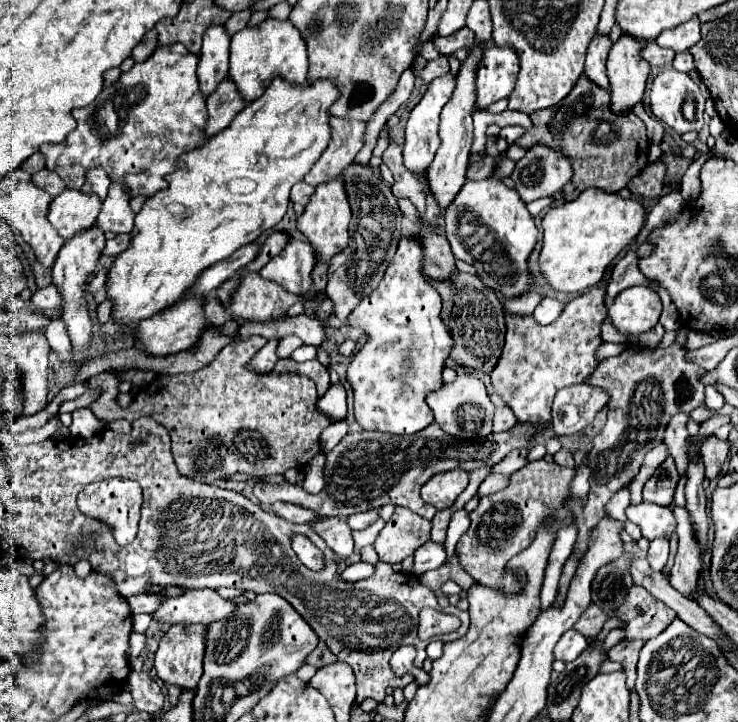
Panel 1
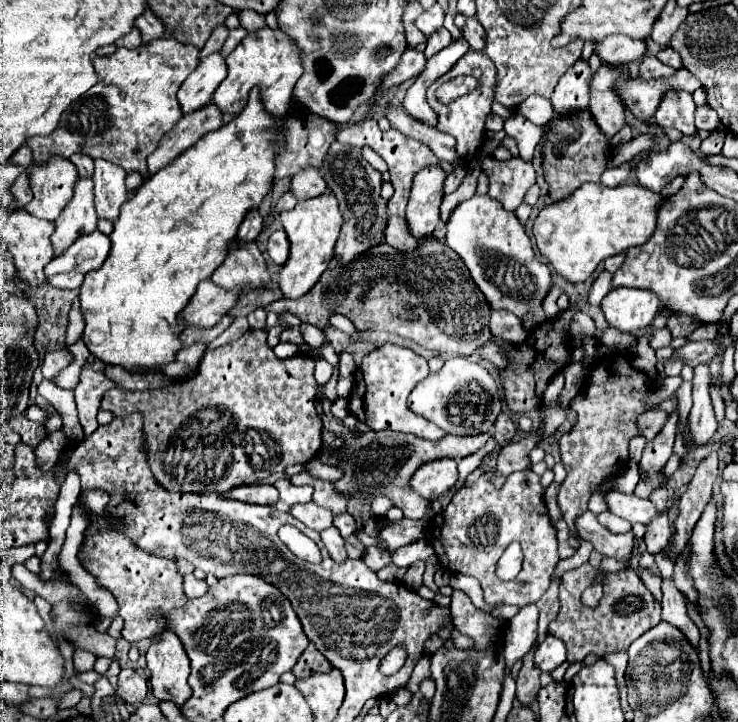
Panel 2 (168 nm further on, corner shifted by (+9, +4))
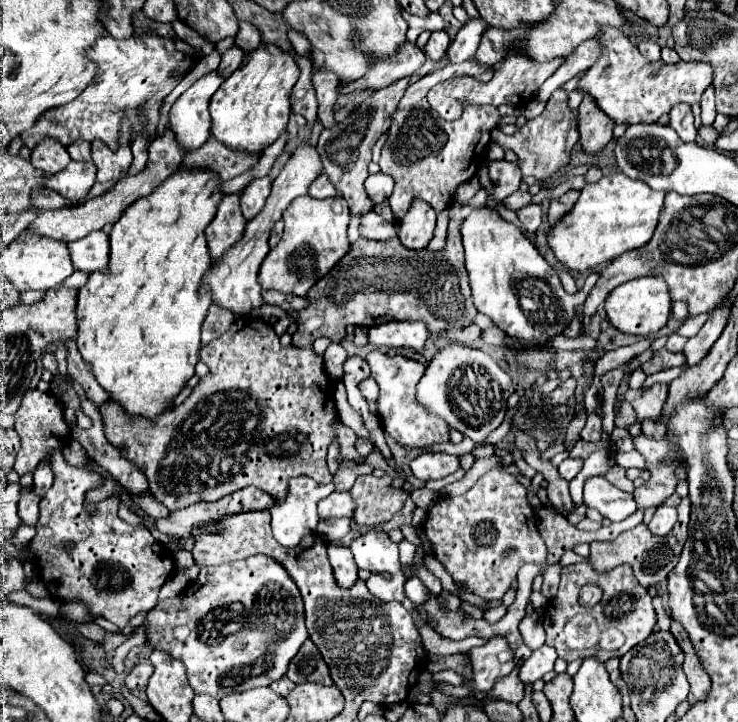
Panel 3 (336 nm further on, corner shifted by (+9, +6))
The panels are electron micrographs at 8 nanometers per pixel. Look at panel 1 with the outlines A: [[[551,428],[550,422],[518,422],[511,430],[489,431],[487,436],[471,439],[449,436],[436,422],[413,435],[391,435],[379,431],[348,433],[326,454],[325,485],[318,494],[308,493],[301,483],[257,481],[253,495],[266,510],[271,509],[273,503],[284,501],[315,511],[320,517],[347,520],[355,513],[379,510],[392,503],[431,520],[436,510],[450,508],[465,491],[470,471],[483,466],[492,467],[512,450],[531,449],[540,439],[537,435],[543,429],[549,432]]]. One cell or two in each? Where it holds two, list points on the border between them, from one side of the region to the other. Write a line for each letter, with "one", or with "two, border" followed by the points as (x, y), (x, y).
A: two, border (468, 472), (456, 468), (438, 472), (419, 489), (419, 495), (435, 510)

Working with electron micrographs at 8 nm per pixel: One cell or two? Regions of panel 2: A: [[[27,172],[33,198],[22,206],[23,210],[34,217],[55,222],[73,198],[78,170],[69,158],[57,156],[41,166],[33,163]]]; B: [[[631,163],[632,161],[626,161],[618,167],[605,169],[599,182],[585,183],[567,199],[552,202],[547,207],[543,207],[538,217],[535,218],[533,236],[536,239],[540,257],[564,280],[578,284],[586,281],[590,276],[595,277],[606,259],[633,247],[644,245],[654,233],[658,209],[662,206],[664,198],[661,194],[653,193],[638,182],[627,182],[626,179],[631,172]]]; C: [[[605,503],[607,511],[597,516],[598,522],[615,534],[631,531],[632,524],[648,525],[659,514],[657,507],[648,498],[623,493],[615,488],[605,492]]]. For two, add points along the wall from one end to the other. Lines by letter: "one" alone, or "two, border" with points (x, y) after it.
A: one
B: two, border (599, 182), (606, 186), (615, 186), (626, 182)
C: two, border (607, 510), (624, 518), (631, 524)

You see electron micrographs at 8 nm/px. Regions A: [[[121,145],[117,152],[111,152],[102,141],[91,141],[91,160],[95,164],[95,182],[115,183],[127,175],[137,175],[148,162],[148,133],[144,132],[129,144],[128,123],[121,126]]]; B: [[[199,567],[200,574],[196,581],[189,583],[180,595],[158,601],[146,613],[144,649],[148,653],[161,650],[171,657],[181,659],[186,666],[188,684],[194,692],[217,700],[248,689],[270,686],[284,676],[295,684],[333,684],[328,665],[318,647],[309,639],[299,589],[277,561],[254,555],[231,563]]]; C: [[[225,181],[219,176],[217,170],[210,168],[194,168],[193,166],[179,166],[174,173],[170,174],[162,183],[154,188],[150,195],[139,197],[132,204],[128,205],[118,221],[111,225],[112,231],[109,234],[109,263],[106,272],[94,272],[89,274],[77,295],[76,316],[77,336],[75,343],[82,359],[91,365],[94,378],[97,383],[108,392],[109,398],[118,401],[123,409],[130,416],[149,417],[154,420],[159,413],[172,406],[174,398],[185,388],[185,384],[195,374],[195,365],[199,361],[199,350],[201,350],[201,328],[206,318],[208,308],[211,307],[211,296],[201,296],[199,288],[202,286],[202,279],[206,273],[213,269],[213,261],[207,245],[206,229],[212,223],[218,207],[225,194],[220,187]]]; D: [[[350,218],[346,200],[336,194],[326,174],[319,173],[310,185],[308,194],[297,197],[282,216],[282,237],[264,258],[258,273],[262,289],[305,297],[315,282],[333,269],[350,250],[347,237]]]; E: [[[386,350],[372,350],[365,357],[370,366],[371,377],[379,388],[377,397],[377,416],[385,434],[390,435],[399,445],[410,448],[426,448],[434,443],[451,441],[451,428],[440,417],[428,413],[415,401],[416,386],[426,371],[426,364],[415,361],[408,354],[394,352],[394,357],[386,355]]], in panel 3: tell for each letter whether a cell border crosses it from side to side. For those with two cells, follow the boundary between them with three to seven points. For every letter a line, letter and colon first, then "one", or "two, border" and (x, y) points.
A: two, border (131, 144), (132, 160), (127, 168), (127, 174)
B: two, border (308, 637), (289, 661), (285, 675)
C: one
D: two, border (335, 193), (327, 198), (316, 198), (307, 194)
E: one

